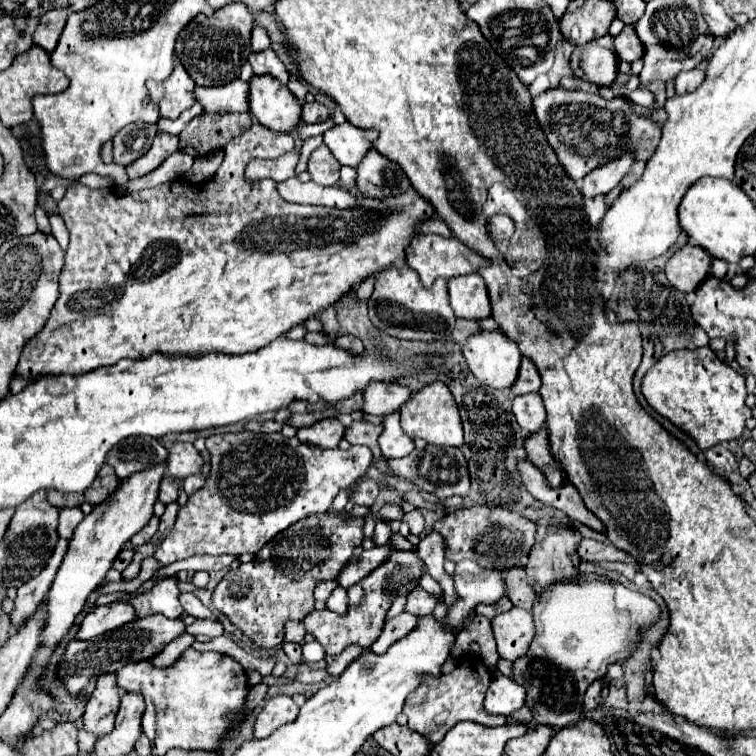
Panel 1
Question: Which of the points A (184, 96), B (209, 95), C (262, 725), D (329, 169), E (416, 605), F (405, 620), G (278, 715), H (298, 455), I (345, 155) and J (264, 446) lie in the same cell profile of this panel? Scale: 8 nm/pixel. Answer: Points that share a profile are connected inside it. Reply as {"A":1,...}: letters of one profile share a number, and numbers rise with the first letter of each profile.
{"A":1,"B":2,"C":3,"D":4,"E":5,"F":6,"G":3,"H":7,"I":8,"J":7}

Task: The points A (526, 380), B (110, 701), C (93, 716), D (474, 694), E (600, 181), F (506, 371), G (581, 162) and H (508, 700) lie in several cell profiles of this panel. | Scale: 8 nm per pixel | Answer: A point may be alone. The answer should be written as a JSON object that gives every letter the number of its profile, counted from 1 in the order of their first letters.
{"A":1,"B":2,"C":2,"D":3,"E":4,"F":5,"G":6,"H":7}

